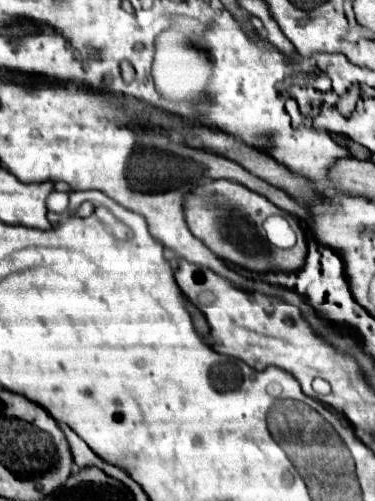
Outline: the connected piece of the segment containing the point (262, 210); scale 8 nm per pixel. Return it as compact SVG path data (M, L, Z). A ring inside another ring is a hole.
M213 180L211 182L211 196L209 192L205 196L189 196L187 198L187 224L193 236L197 236L211 252L215 252L219 258L237 264L241 268L253 270L253 272L295 272L305 264L307 256L307 242L305 242L305 230L299 222L299 218L279 210L273 206L267 198L251 192L249 188L231 182L231 180ZM281 214L289 220L291 228L297 234L297 242L293 248L277 248L269 244L263 230L263 220L267 216Z

